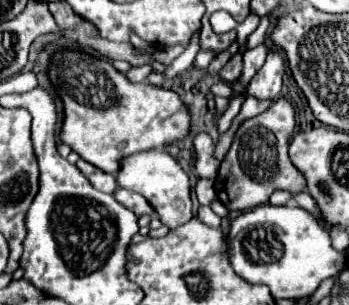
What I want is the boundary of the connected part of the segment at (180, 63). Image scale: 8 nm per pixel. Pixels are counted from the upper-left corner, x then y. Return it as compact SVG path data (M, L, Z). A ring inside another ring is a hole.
M200 29L194 33L190 41L190 45L185 48L184 52L174 59L172 63L166 68L164 72L166 80L173 79L176 75L192 65L198 51L200 50L199 33Z

